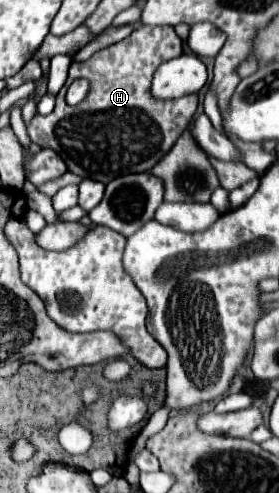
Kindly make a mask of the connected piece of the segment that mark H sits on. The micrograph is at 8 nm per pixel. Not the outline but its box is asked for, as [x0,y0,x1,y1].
[27,25,197,183]

